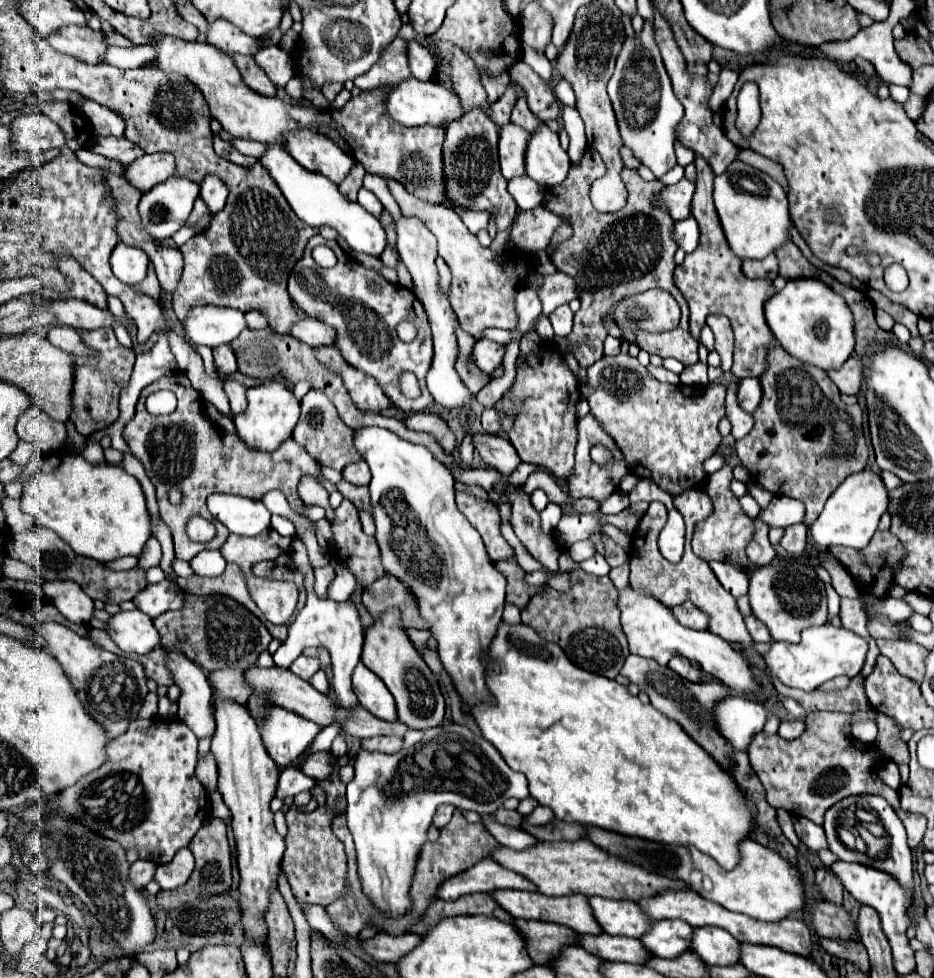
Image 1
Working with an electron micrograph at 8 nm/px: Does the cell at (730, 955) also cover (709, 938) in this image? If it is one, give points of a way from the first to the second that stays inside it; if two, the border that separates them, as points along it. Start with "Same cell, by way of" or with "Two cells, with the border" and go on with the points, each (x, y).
Same cell, by way of (713, 952)

